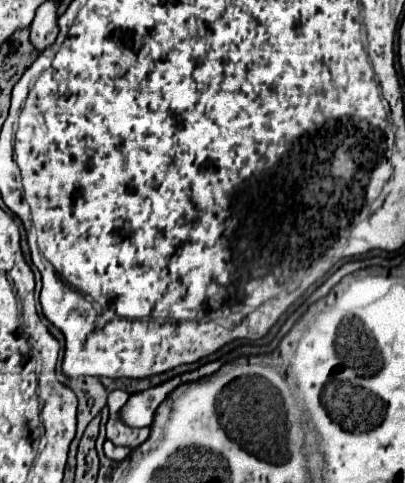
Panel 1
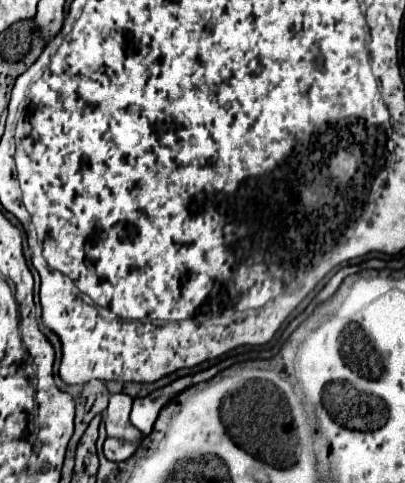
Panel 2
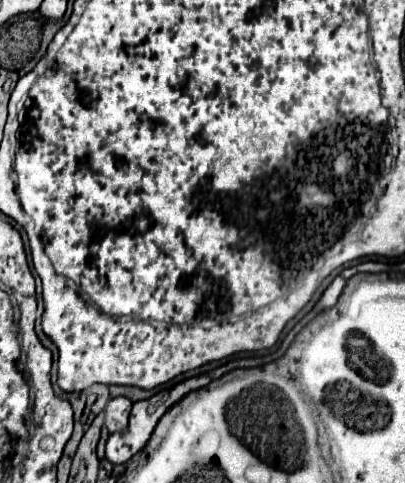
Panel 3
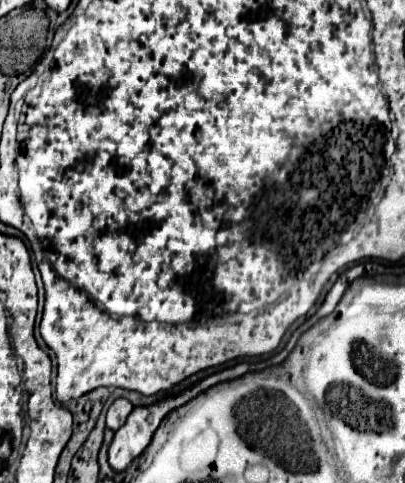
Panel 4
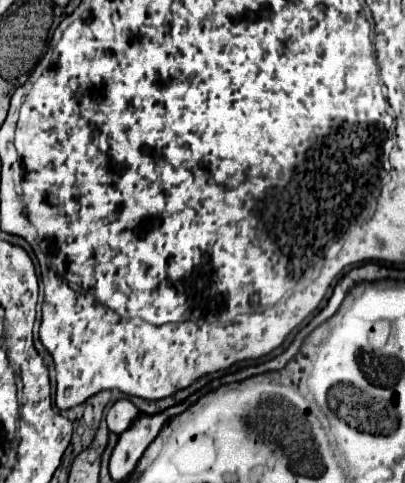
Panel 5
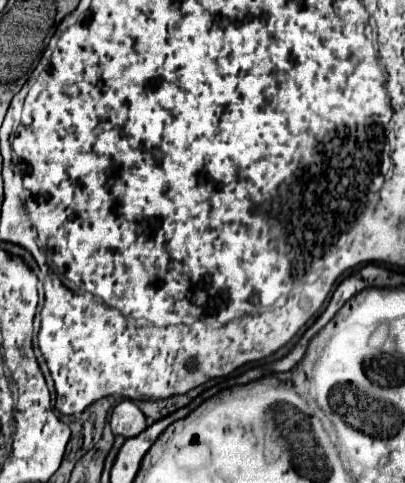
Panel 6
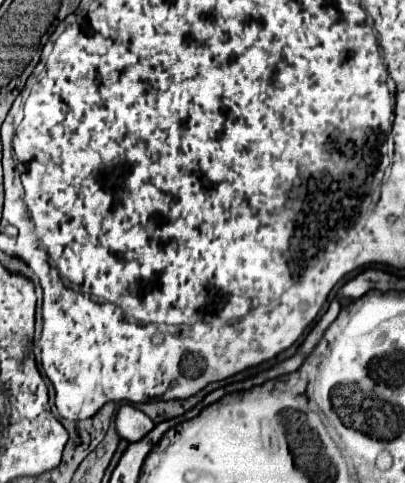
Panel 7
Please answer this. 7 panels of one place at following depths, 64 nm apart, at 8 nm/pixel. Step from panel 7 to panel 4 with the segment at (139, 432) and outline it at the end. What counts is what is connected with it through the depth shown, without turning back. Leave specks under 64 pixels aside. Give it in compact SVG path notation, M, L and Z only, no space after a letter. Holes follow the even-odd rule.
M126 398L114 400L114 404L108 408L108 414L106 414L106 426L116 432L118 428L122 428L126 424L126 418L132 410L134 410L134 406Z

